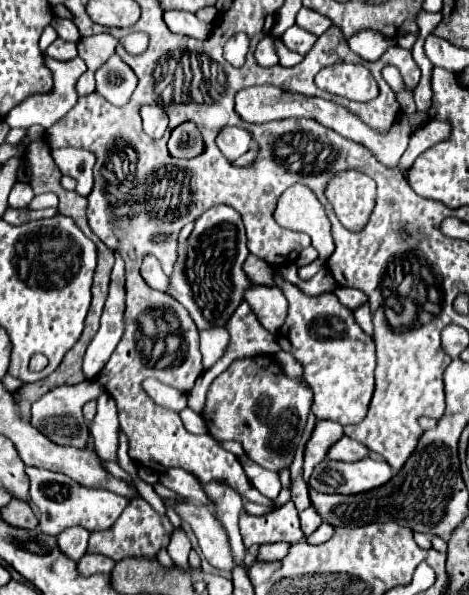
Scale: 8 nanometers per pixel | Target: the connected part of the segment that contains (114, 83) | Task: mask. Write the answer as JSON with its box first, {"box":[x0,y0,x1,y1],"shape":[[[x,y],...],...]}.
{"box":[95,53,137,107],"shape":[[[113,53],[109,61],[95,71],[95,81],[97,81],[95,91],[117,107],[125,105],[137,87],[137,77],[117,53]]]}

